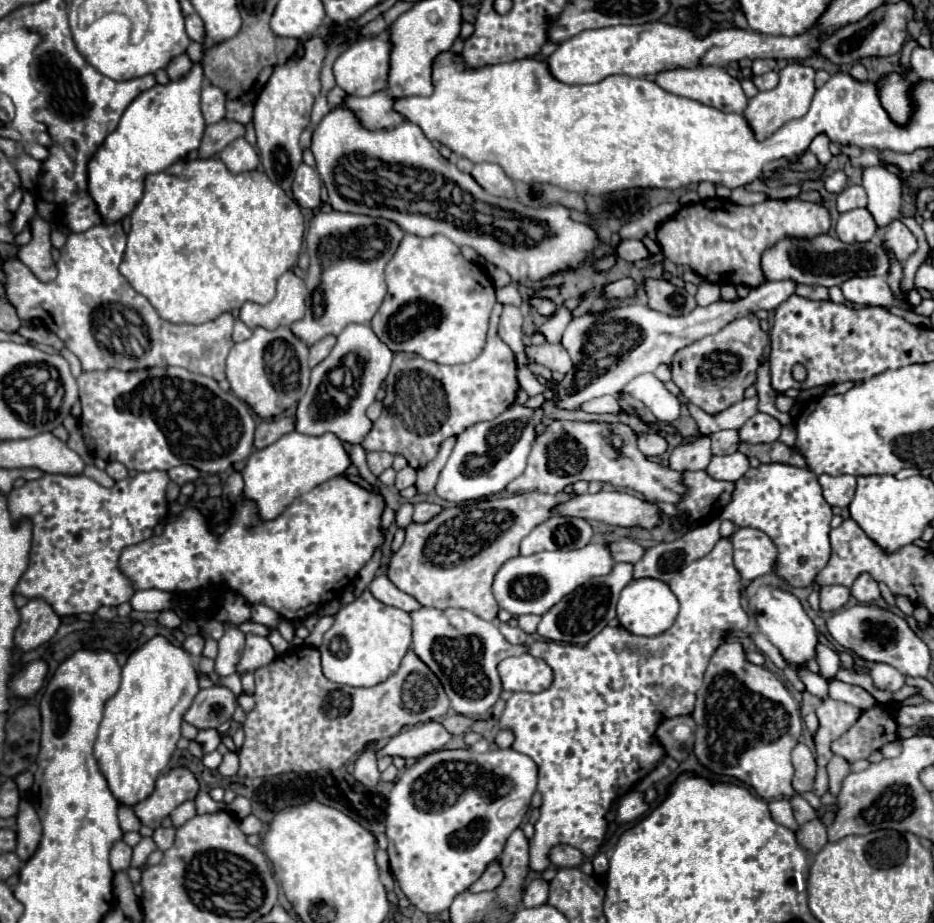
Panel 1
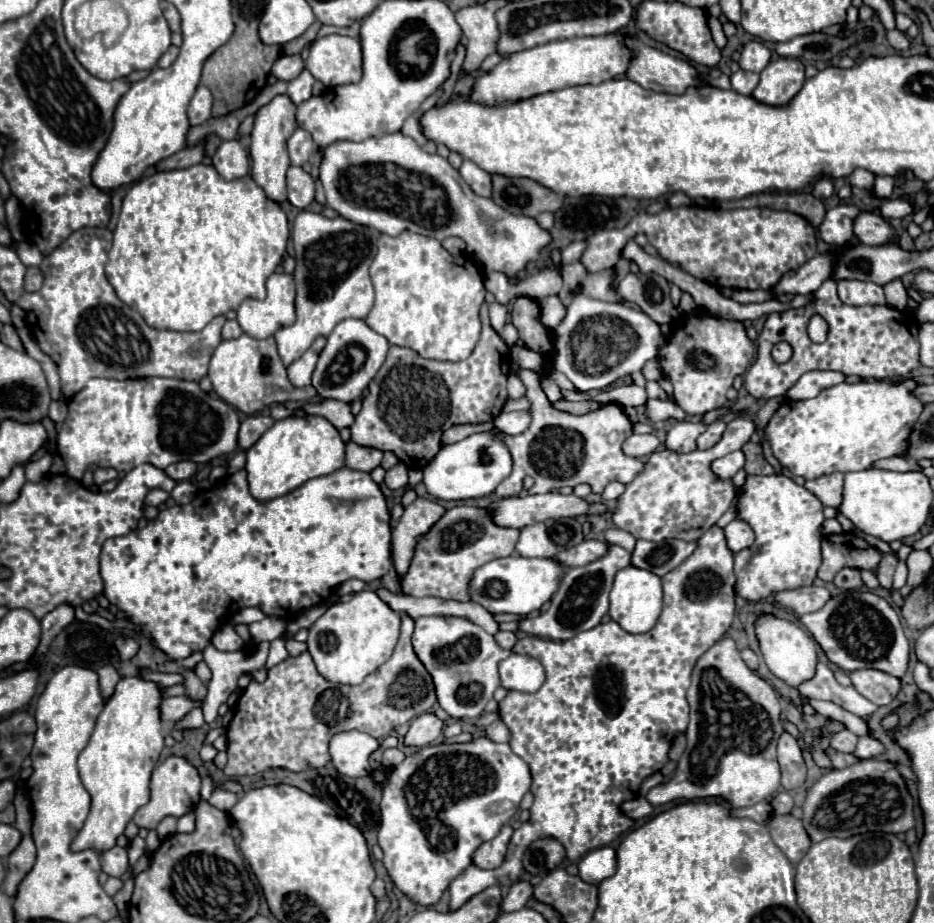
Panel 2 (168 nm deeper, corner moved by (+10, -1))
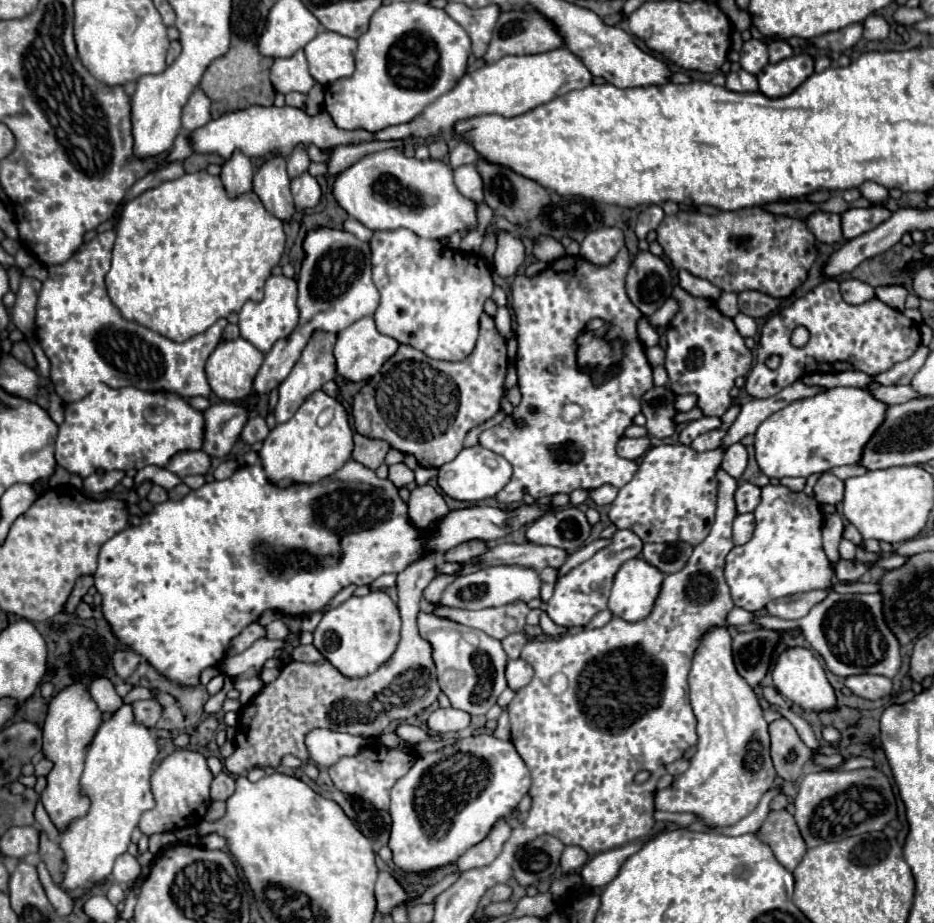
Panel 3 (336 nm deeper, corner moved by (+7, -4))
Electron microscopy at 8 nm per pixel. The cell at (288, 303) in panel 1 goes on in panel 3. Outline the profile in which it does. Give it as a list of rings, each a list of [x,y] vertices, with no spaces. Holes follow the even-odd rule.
[[[271,275],[265,283],[265,299],[255,303],[247,301],[243,309],[239,311],[239,329],[241,337],[253,343],[259,351],[267,353],[277,339],[283,339],[293,333],[293,329],[299,323],[299,311],[297,311],[297,283],[295,279],[289,279],[285,275]]]

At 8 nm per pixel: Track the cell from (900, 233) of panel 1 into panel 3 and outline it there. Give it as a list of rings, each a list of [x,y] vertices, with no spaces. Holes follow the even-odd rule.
[[[869,207],[869,209],[849,209],[841,215],[843,237],[853,239],[883,223],[891,213],[885,207]]]

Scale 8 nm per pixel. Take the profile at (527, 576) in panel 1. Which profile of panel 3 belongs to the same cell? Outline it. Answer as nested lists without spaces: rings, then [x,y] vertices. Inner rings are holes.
[[[493,565],[479,569],[469,575],[457,577],[441,597],[441,603],[449,607],[465,607],[465,609],[485,609],[485,607],[501,607],[509,603],[529,603],[531,599],[537,599],[541,591],[541,575],[531,567],[519,567],[519,565]]]

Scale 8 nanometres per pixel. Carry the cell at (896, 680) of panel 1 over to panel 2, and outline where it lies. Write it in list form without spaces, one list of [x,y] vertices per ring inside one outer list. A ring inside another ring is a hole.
[[[854,670],[850,672],[850,680],[852,686],[876,706],[890,704],[900,690],[900,680],[880,670]]]

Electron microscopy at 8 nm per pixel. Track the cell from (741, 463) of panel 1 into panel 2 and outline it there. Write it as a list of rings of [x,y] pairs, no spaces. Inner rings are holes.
[[[736,450],[736,452],[730,452],[718,460],[712,462],[712,470],[716,472],[716,476],[720,478],[732,478],[740,468],[744,468],[744,452],[742,450]]]

